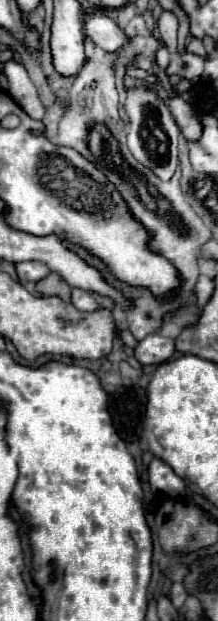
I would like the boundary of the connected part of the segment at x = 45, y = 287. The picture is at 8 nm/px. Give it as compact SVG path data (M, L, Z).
M50 272L44 280L36 282L36 292L46 294L46 296L60 296L64 302L70 302L70 292L72 292L72 288L62 280L60 274Z

